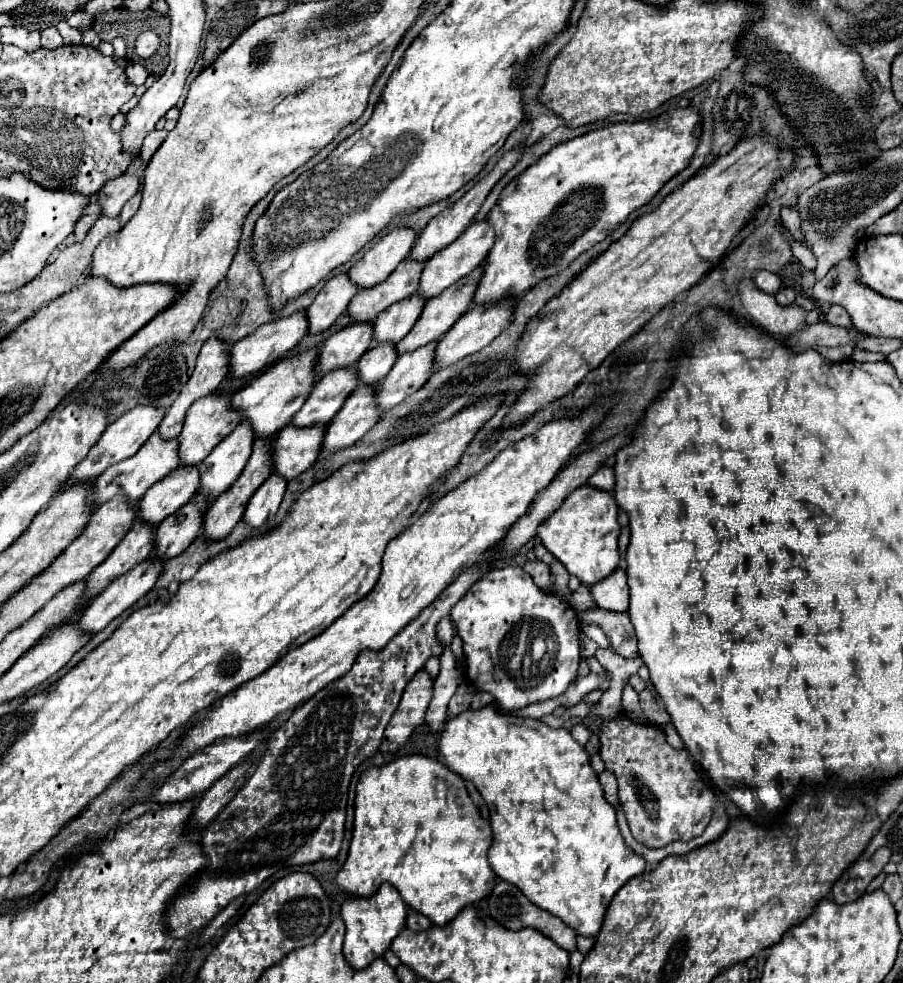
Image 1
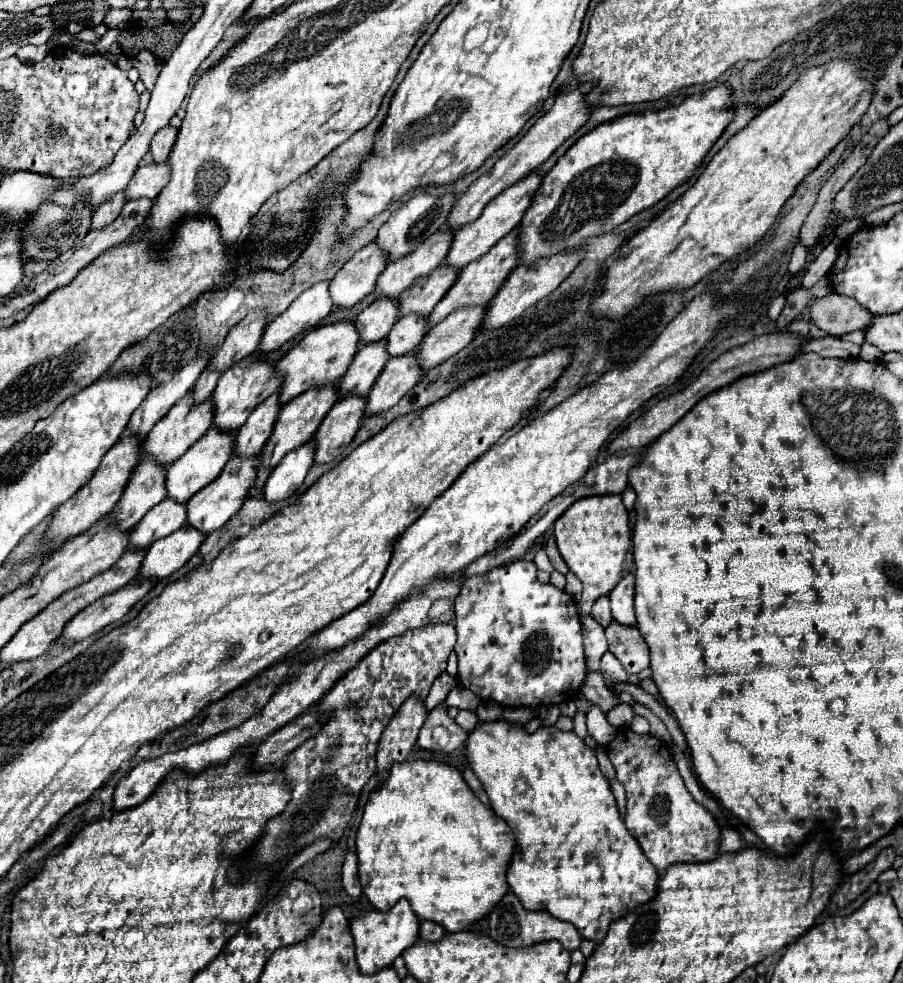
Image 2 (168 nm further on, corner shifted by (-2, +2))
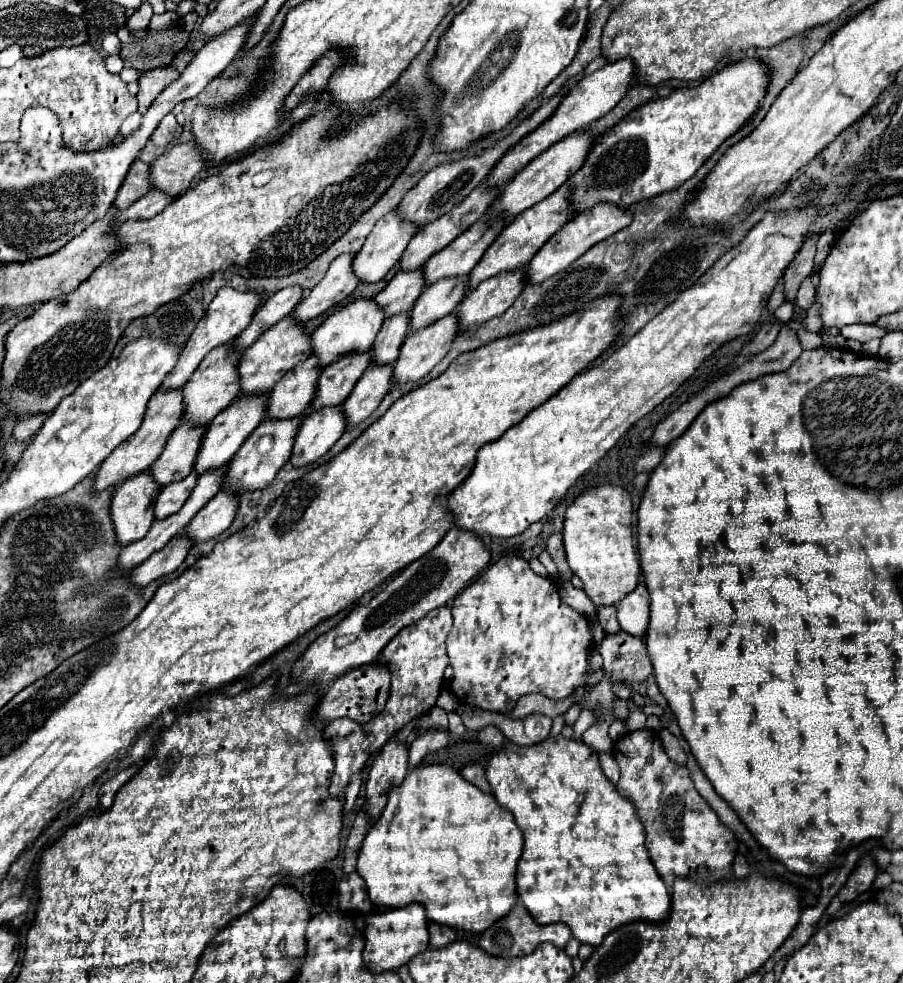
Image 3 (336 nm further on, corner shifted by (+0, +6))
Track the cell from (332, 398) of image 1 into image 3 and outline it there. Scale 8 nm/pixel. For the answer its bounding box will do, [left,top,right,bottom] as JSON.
[370,311,410,365]

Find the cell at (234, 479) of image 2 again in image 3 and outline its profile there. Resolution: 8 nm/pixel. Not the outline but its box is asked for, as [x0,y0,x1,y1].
[224,419,300,493]

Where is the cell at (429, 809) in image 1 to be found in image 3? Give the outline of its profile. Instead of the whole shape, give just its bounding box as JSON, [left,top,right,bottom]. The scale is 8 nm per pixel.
[356,765,524,933]

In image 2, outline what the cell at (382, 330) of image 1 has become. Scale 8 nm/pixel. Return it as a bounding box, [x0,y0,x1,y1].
[400,265,458,317]

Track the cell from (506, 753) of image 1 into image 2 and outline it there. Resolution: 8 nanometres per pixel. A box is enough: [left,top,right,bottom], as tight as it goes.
[466,723,658,941]

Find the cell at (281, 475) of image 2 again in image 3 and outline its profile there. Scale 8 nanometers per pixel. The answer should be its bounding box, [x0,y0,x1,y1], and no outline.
[290,405,346,467]

